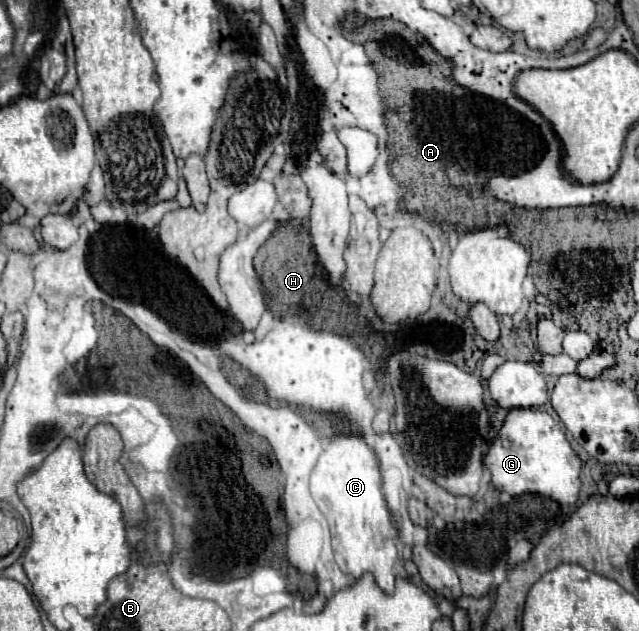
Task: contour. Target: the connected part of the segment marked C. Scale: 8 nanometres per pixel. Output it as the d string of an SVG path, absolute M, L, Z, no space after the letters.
M337 435L329 439L329 447L319 457L313 475L311 475L311 495L319 507L319 511L329 521L331 529L331 545L335 563L339 569L353 579L359 579L365 573L371 573L375 577L375 583L385 593L393 593L395 589L395 575L393 565L397 563L397 529L391 523L391 515L383 497L383 485L381 485L381 473L379 473L379 459L373 453L373 449L363 441L359 435Z

